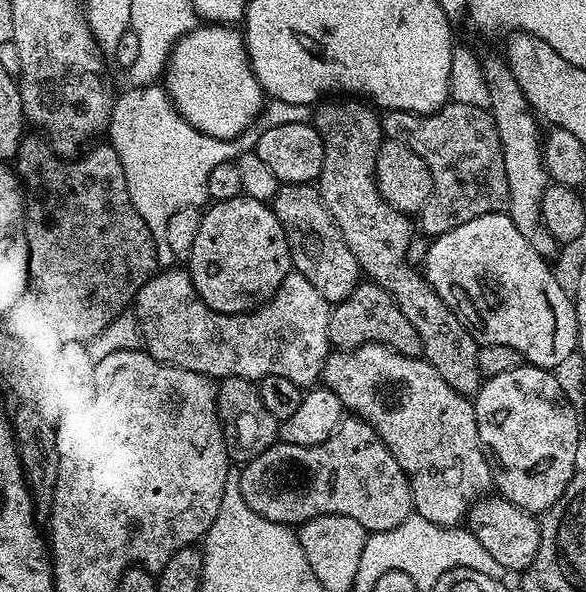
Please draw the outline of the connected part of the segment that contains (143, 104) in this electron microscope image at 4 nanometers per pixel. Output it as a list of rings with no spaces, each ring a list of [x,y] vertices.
[[[131,85],[119,94],[119,107],[113,122],[114,152],[123,164],[133,199],[145,215],[155,240],[159,265],[171,267],[177,258],[169,247],[167,224],[186,209],[203,209],[211,204],[211,176],[221,156],[220,142],[202,137],[168,115],[154,92],[143,85]]]

